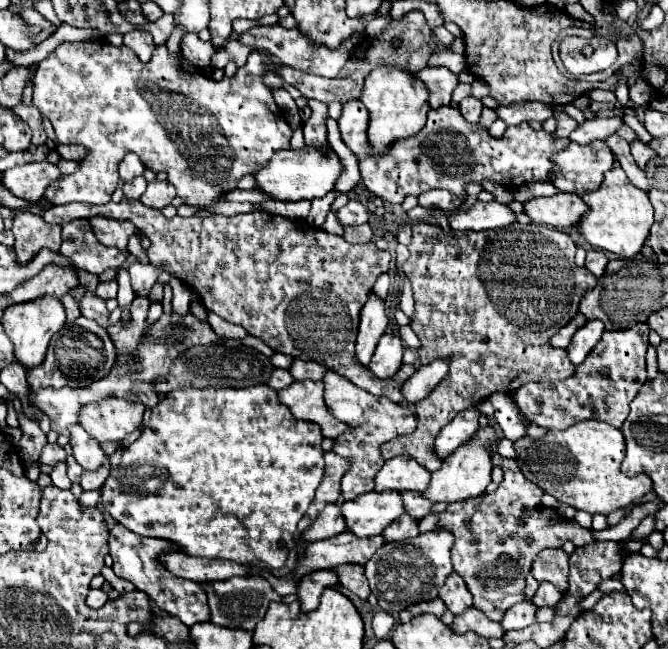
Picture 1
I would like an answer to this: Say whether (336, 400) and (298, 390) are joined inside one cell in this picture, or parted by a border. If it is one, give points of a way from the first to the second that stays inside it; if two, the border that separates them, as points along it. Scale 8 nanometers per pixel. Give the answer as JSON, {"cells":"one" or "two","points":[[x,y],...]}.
{"cells":"two","points":[[322,380],[324,385],[324,402],[327,404],[329,411],[348,426],[348,431],[335,437],[334,440]]}

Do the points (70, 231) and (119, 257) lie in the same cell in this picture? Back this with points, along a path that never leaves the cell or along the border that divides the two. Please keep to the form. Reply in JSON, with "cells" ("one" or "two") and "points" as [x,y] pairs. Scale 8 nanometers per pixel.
{"cells":"one","points":[[116,262]]}

